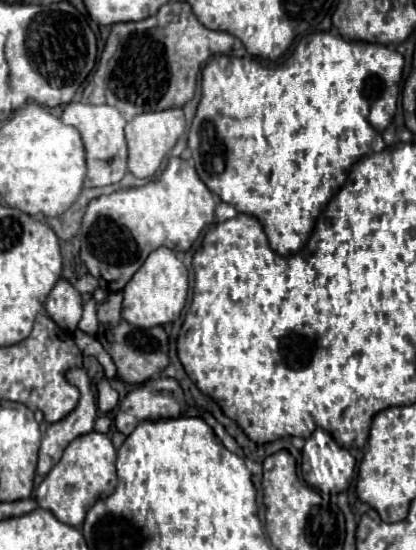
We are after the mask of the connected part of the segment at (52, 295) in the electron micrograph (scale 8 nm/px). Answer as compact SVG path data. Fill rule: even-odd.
M61 278L49 292L45 300L45 310L49 318L57 322L57 326L61 326L67 332L69 330L73 332L77 330L77 324L81 320L81 310L83 310L81 294L65 278Z

